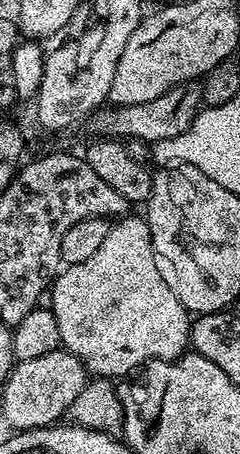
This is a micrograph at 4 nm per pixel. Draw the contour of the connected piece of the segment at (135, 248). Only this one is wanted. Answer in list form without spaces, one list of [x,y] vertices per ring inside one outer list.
[[[133,215],[118,219],[87,262],[68,265],[51,285],[61,348],[75,354],[86,371],[97,378],[125,376],[132,368],[140,369],[151,360],[178,360],[191,344],[191,314],[171,294],[167,282],[163,282],[163,274],[159,274],[159,266],[155,266],[148,222],[140,215]]]

